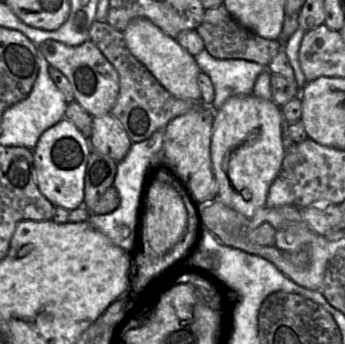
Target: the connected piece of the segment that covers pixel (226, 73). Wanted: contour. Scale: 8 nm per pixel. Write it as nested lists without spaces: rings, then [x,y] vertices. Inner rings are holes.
[[[206,49],[195,57],[200,70],[208,75],[213,83],[215,97],[212,106],[218,110],[225,101],[232,96],[245,96],[253,94],[255,82],[260,73],[267,70],[267,66],[243,59],[216,59]]]

